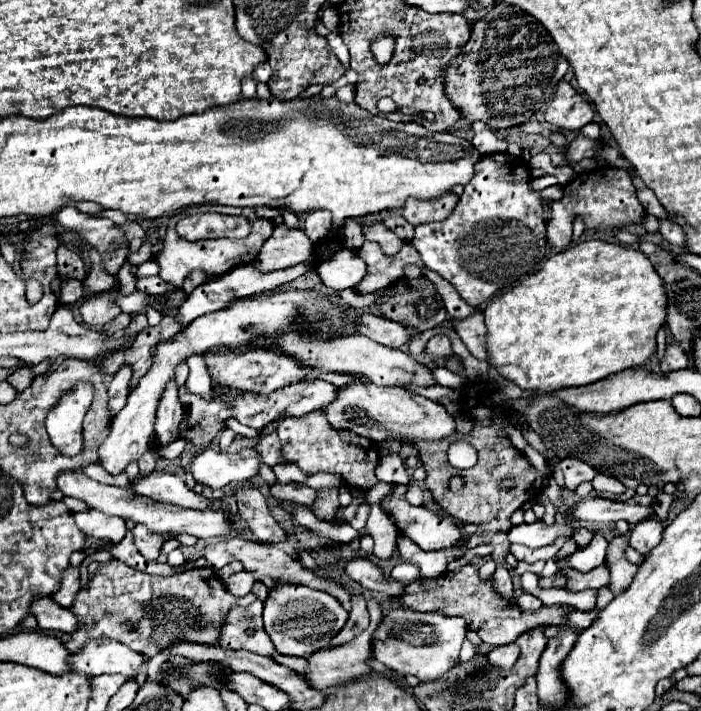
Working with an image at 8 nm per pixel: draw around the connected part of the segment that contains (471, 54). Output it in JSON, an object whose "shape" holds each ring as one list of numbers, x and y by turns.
{"shape":[[499,3,487,13,485,19,473,23,471,37,463,45,461,55,449,61,449,67,443,71,445,95,449,101,453,101,453,107,457,107,459,113,469,123,481,119,493,131,507,129,507,127,525,123,537,111,545,111,547,103,555,95,557,83,563,79,567,69,569,69,567,59,561,57,555,41,539,21,535,21,531,15,523,13,513,5]]}

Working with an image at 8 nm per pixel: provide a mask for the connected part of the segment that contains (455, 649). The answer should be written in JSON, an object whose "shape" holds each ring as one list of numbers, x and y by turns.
{"shape":[[391,609,373,633,373,657,399,675,415,675,419,681,435,681,461,663,459,651,467,639,467,629,465,619,461,617]]}

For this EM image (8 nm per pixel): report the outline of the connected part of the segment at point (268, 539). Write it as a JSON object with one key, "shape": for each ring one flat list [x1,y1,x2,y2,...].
{"shape":[[241,487,235,491,239,517,249,529,249,537,253,541,285,545,289,543,289,535,279,527,279,523,269,515,265,497,255,487]]}

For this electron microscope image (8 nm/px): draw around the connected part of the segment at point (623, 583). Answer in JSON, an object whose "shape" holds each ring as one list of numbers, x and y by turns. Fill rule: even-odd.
{"shape":[[613,541,609,543,609,549,607,549,607,563,611,567,611,581,609,581,609,589,613,595,621,595,633,581,639,565,633,565,629,563,627,559,613,559]]}

